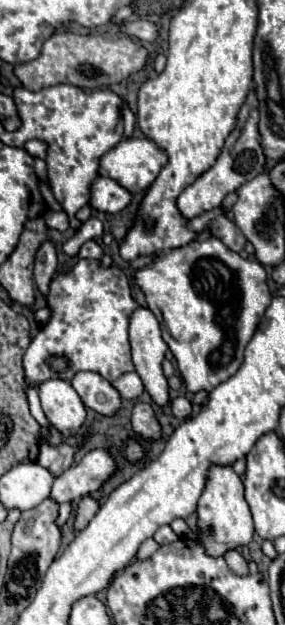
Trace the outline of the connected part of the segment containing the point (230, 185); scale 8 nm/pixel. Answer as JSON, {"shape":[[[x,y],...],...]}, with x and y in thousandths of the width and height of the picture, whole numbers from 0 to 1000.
{"shape":[[[881,147],[860,160],[860,166],[846,170],[839,182],[832,182],[832,202],[825,208],[796,218],[789,224],[789,234],[761,253],[761,259],[726,272],[712,275],[670,298],[656,298],[628,317],[621,317],[621,333],[635,336],[635,342],[670,352],[726,336],[747,336],[747,333],[768,333],[782,317],[804,310],[804,307],[825,307],[839,298],[853,298],[860,291],[874,291],[881,285],[895,285],[923,266],[930,266],[930,250],[923,250],[923,240],[909,234],[909,211],[902,211],[902,192],[909,192],[909,179],[902,179],[902,154],[895,147]]]}

